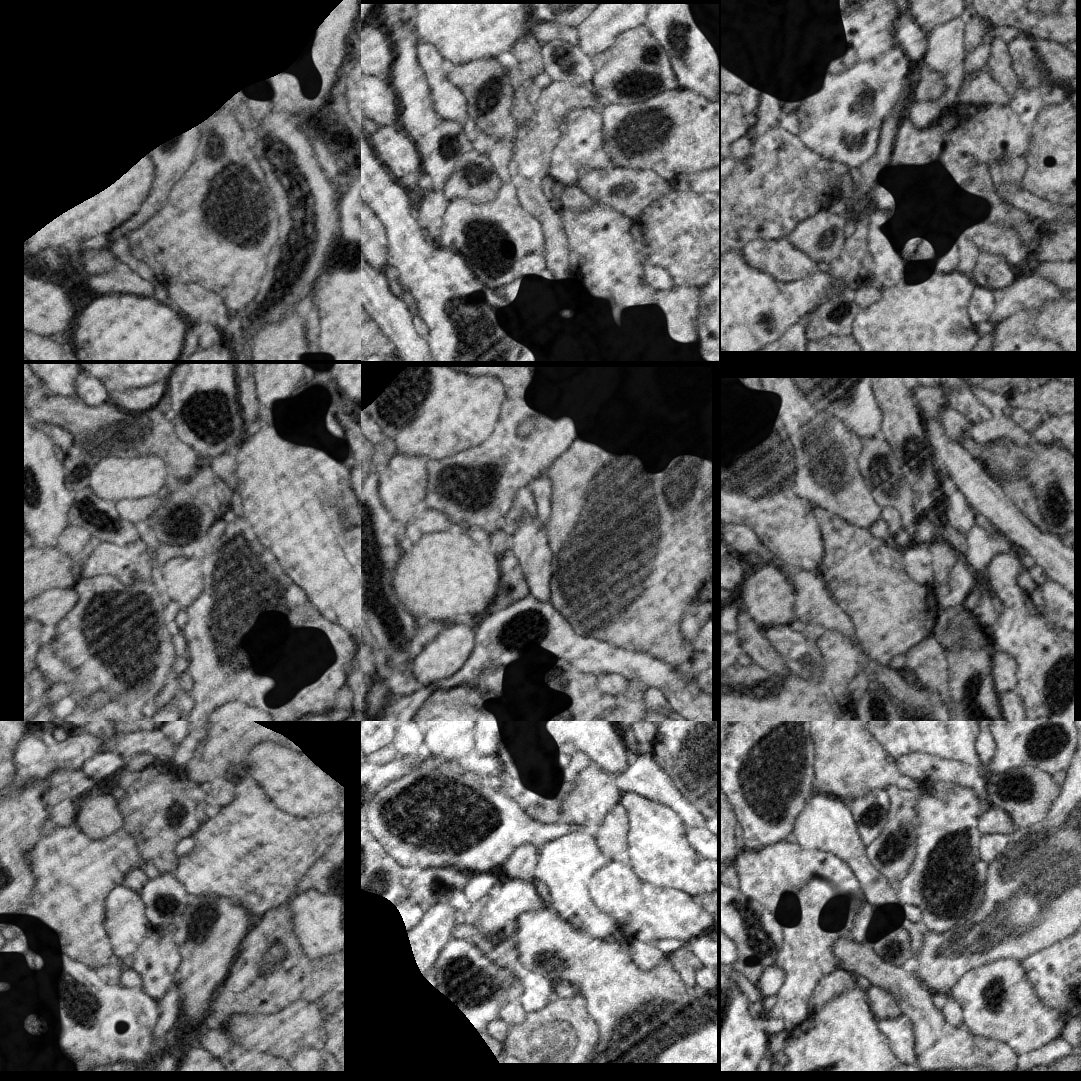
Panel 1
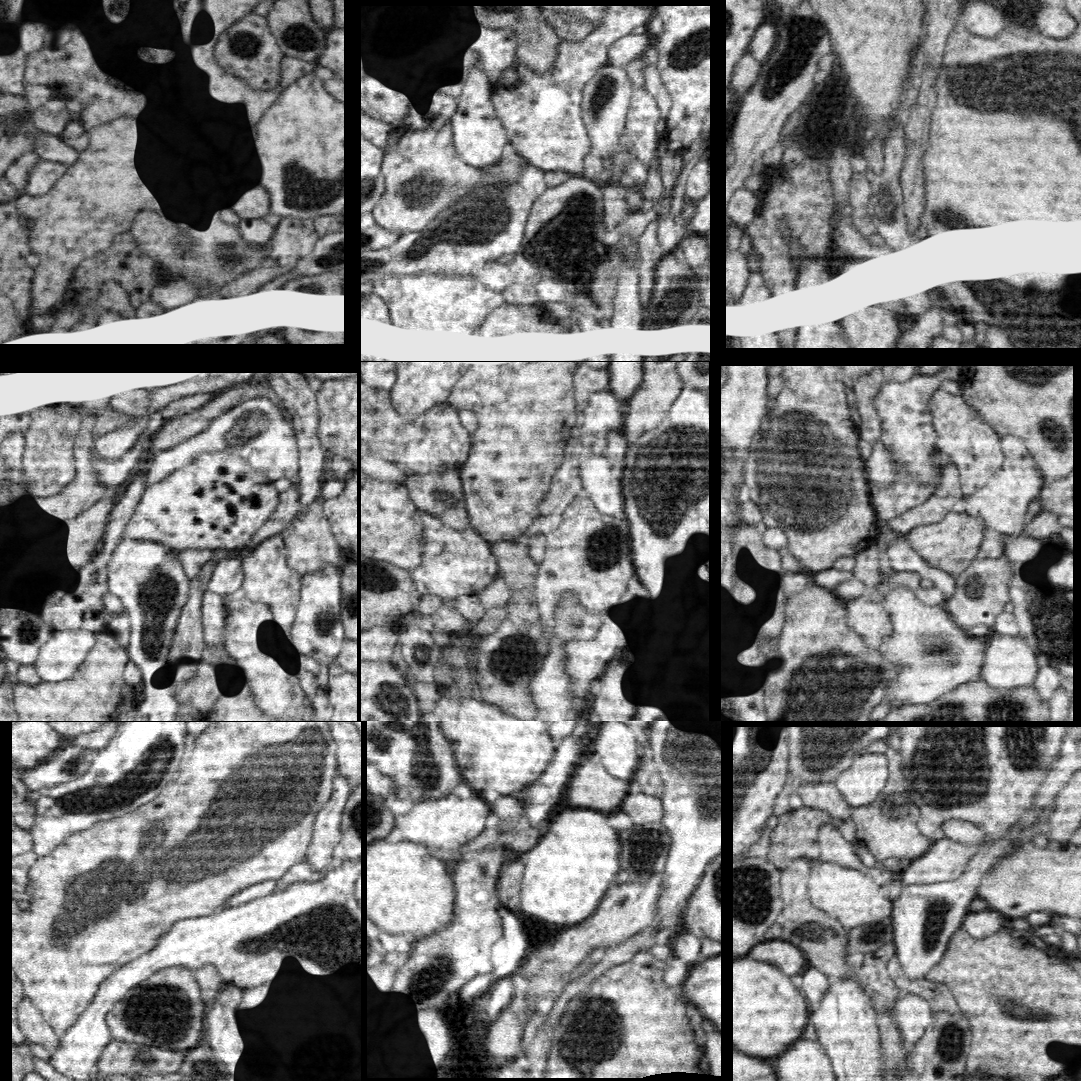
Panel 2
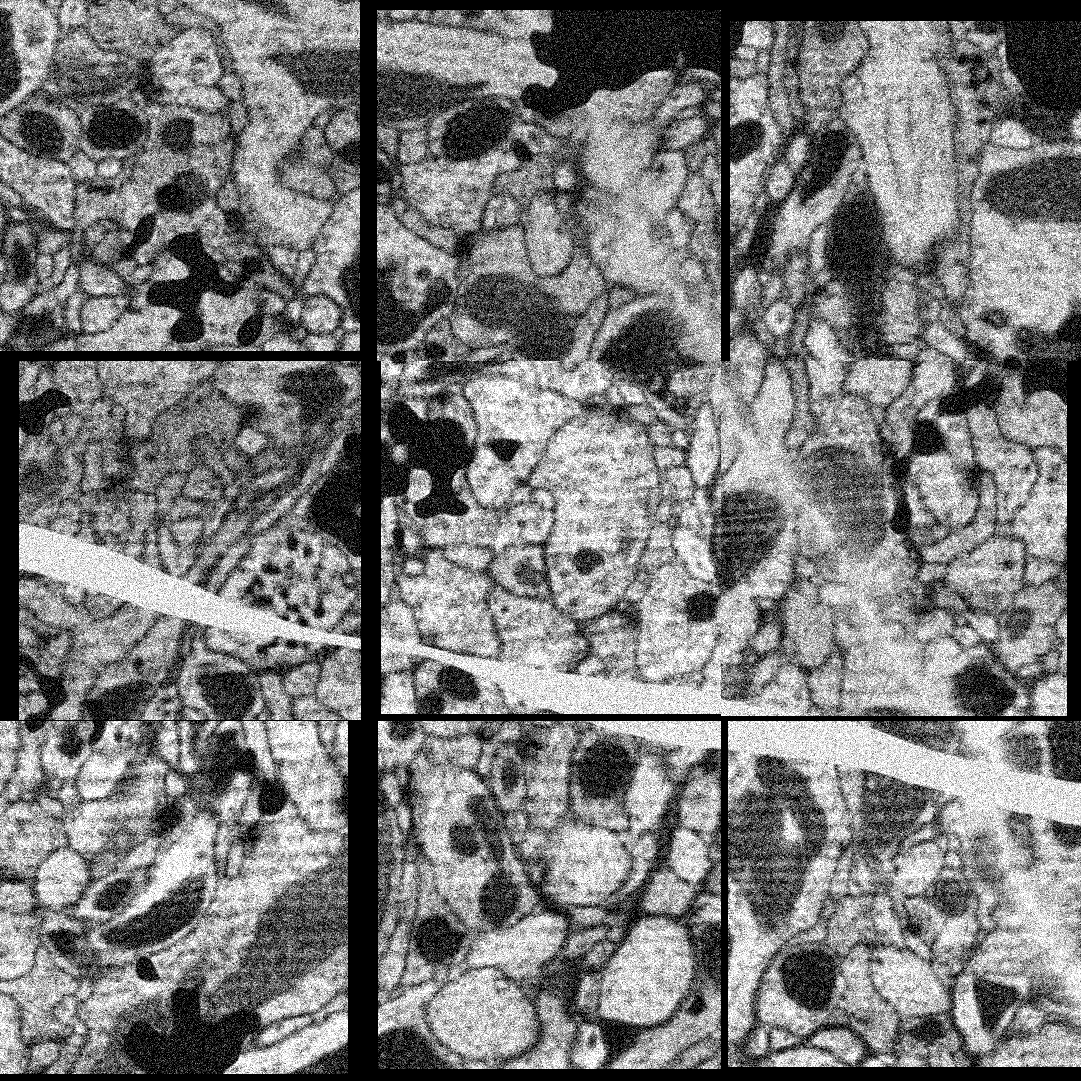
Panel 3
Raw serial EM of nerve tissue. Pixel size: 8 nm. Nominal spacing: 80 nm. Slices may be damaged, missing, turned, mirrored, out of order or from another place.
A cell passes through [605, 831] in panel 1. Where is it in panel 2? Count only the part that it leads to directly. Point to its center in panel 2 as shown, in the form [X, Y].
[941, 504]

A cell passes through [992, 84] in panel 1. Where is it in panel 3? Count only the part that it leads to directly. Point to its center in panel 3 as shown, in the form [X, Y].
[202, 484]

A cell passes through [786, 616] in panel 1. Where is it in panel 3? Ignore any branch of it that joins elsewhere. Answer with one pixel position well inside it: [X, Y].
[882, 372]

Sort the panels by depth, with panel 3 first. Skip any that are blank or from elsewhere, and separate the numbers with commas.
3, 2, 1

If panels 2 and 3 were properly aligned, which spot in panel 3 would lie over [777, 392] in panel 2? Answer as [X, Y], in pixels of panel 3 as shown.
[805, 430]

